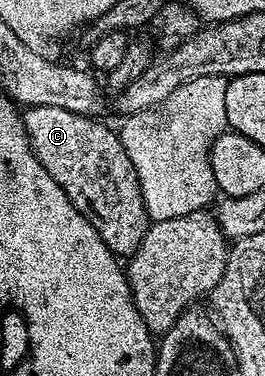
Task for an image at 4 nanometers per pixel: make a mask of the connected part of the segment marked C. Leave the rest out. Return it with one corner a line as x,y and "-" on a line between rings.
33,105
23,110
22,116
38,163
54,175
54,183
66,191
70,203
90,219
94,231
102,235
102,243
106,243
117,258
131,257
138,243
142,243
150,222
134,163
130,163
126,147
122,147
119,132
96,121
100,119
95,116
84,117
81,113
66,111
66,107

